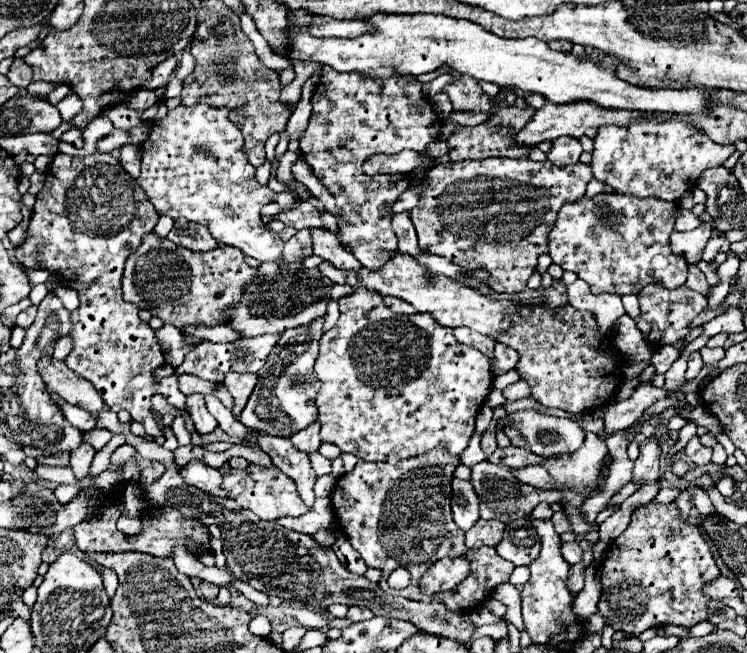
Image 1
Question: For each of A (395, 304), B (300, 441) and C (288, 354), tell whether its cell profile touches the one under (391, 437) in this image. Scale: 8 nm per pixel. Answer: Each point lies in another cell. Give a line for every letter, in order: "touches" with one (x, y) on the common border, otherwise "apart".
A: touches (395, 311)
B: touches (319, 431)
C: touches (316, 378)

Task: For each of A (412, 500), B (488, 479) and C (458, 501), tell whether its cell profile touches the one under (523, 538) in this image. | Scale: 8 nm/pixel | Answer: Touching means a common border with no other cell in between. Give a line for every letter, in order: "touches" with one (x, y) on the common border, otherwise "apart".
A: touches (503, 558)
B: touches (517, 519)
C: apart

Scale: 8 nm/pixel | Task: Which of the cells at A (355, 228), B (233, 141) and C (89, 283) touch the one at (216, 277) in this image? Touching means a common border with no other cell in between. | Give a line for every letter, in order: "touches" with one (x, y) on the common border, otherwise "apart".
A: apart
B: touches (232, 246)
C: touches (123, 273)

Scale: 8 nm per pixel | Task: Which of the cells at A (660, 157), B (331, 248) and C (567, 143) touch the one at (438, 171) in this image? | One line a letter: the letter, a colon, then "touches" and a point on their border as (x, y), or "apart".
A: touches (591, 170)
B: apart
C: touches (561, 165)

